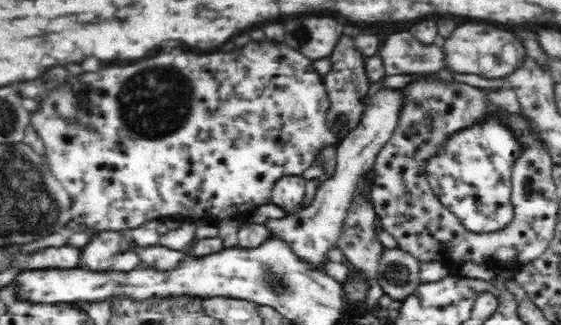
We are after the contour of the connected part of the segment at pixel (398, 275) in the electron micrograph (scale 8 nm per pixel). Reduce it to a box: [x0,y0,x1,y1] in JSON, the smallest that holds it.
[378,248,421,300]

